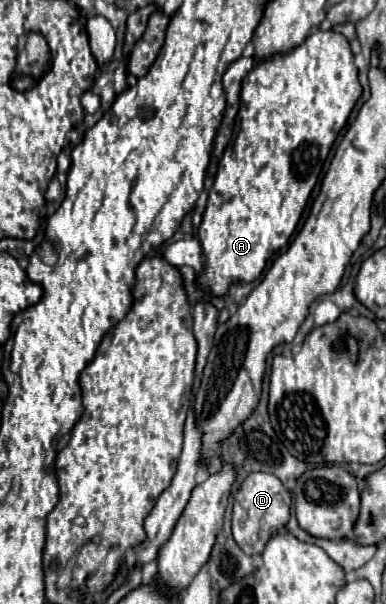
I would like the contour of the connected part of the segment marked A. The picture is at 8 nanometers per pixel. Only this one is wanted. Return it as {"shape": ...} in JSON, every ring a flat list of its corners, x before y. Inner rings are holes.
{"shape":[[314,30,304,44,296,46,292,52,272,56,248,72,240,90,238,130,218,162,206,212,198,228,198,238,206,256,206,270,200,276,200,286,204,290,222,296,232,282,256,280,266,268,266,262,288,244,322,172,322,164,338,132,348,122,360,94,362,86,358,82,358,68,354,66,350,42,334,30],[284,152,290,156,290,164,282,158]]}

